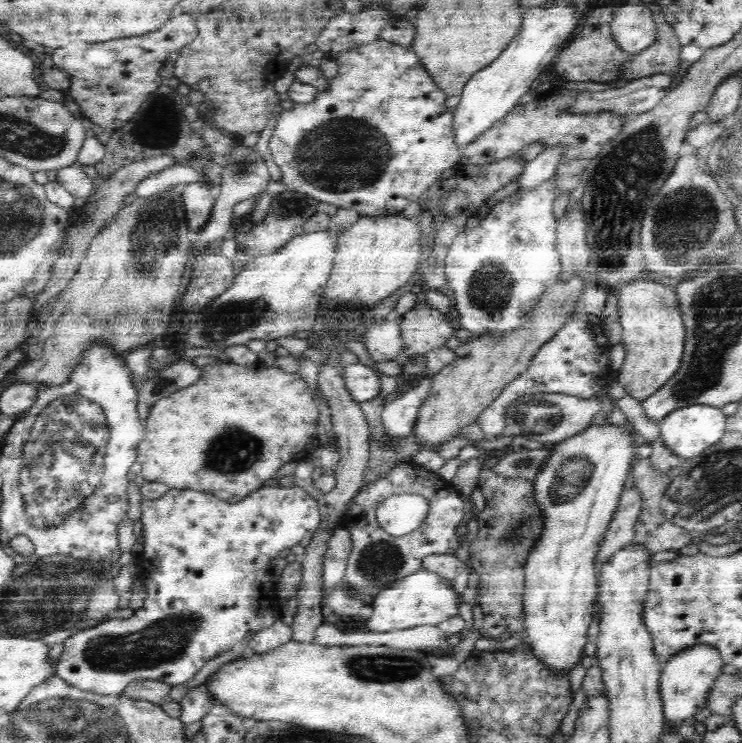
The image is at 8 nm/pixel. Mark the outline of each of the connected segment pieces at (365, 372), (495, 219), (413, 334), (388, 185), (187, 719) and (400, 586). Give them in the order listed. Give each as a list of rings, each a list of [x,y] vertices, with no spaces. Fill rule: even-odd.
[[[349,361],[344,368],[346,385],[359,403],[375,400],[382,395],[382,372],[359,362]]]
[[[556,172],[532,188],[518,188],[498,200],[474,228],[454,236],[443,265],[445,285],[454,298],[460,324],[472,333],[506,330],[521,322],[521,314],[561,272],[556,251],[557,222],[554,201],[561,194]]]
[[[417,302],[416,306],[404,314],[400,326],[403,344],[410,346],[410,354],[424,355],[426,351],[442,348],[454,336],[452,318],[446,312],[432,308],[428,302]]]
[[[374,39],[370,42],[358,43],[352,48],[340,51],[333,56],[336,61],[336,74],[327,79],[323,89],[320,89],[308,102],[297,102],[290,108],[276,114],[274,118],[274,130],[270,132],[270,152],[274,162],[281,168],[283,177],[281,182],[286,184],[288,191],[304,192],[318,199],[320,202],[334,204],[337,207],[345,207],[354,210],[359,215],[385,215],[400,213],[406,204],[418,199],[422,192],[426,192],[430,186],[441,178],[441,173],[454,165],[459,165],[461,158],[461,144],[457,140],[455,130],[455,114],[448,110],[446,100],[448,93],[440,83],[434,81],[430,71],[424,67],[420,55],[411,45],[402,45],[388,41],[388,39]]]
[[[206,680],[202,684],[194,686],[181,700],[183,709],[180,719],[182,719],[184,725],[187,725],[204,718],[206,714],[212,712],[215,701],[216,697],[210,689],[210,681]]]
[[[422,568],[416,570],[408,576],[389,582],[388,586],[384,586],[378,594],[374,596],[374,600],[369,604],[372,608],[370,616],[364,620],[364,628],[370,632],[389,632],[390,630],[404,630],[404,628],[413,628],[414,626],[422,626],[426,624],[438,624],[448,616],[458,614],[459,600],[450,580],[440,578]]]

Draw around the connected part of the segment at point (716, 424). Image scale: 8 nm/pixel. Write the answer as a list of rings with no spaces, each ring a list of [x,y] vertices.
[[[690,403],[669,410],[660,420],[661,438],[681,457],[691,457],[710,443],[715,443],[725,431],[723,407],[714,403]]]

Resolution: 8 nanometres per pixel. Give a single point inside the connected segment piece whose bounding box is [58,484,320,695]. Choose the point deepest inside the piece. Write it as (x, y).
(205, 564)

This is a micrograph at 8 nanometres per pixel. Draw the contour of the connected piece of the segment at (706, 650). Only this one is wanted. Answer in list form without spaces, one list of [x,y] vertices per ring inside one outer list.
[[[694,641],[674,652],[661,666],[659,691],[662,697],[664,716],[669,722],[679,725],[684,718],[694,716],[704,706],[705,692],[716,675],[726,671],[723,654],[714,643]]]

